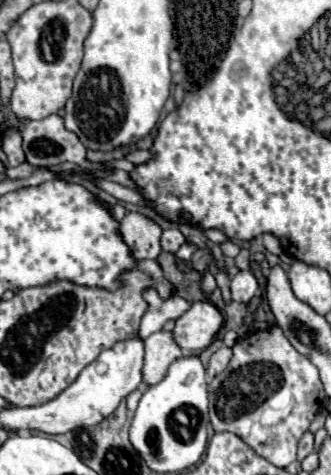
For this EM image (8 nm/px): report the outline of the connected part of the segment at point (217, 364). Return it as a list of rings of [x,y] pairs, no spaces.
[[[228,347],[218,349],[218,351],[210,357],[210,363],[208,363],[208,377],[212,379],[212,377],[216,377],[218,373],[222,373],[222,371],[226,369],[230,357],[232,357],[232,349],[228,349]]]

